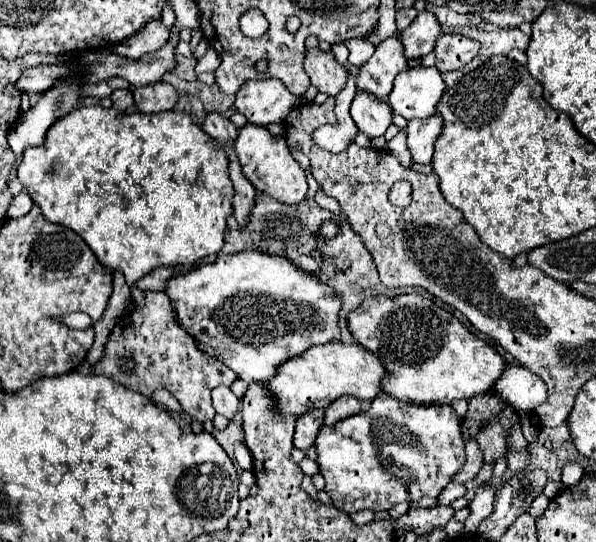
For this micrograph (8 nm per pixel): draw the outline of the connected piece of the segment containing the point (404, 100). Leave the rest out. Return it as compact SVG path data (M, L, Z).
M436 67L406 69L394 79L394 89L388 95L394 113L404 119L424 119L436 113L436 103L446 85Z

